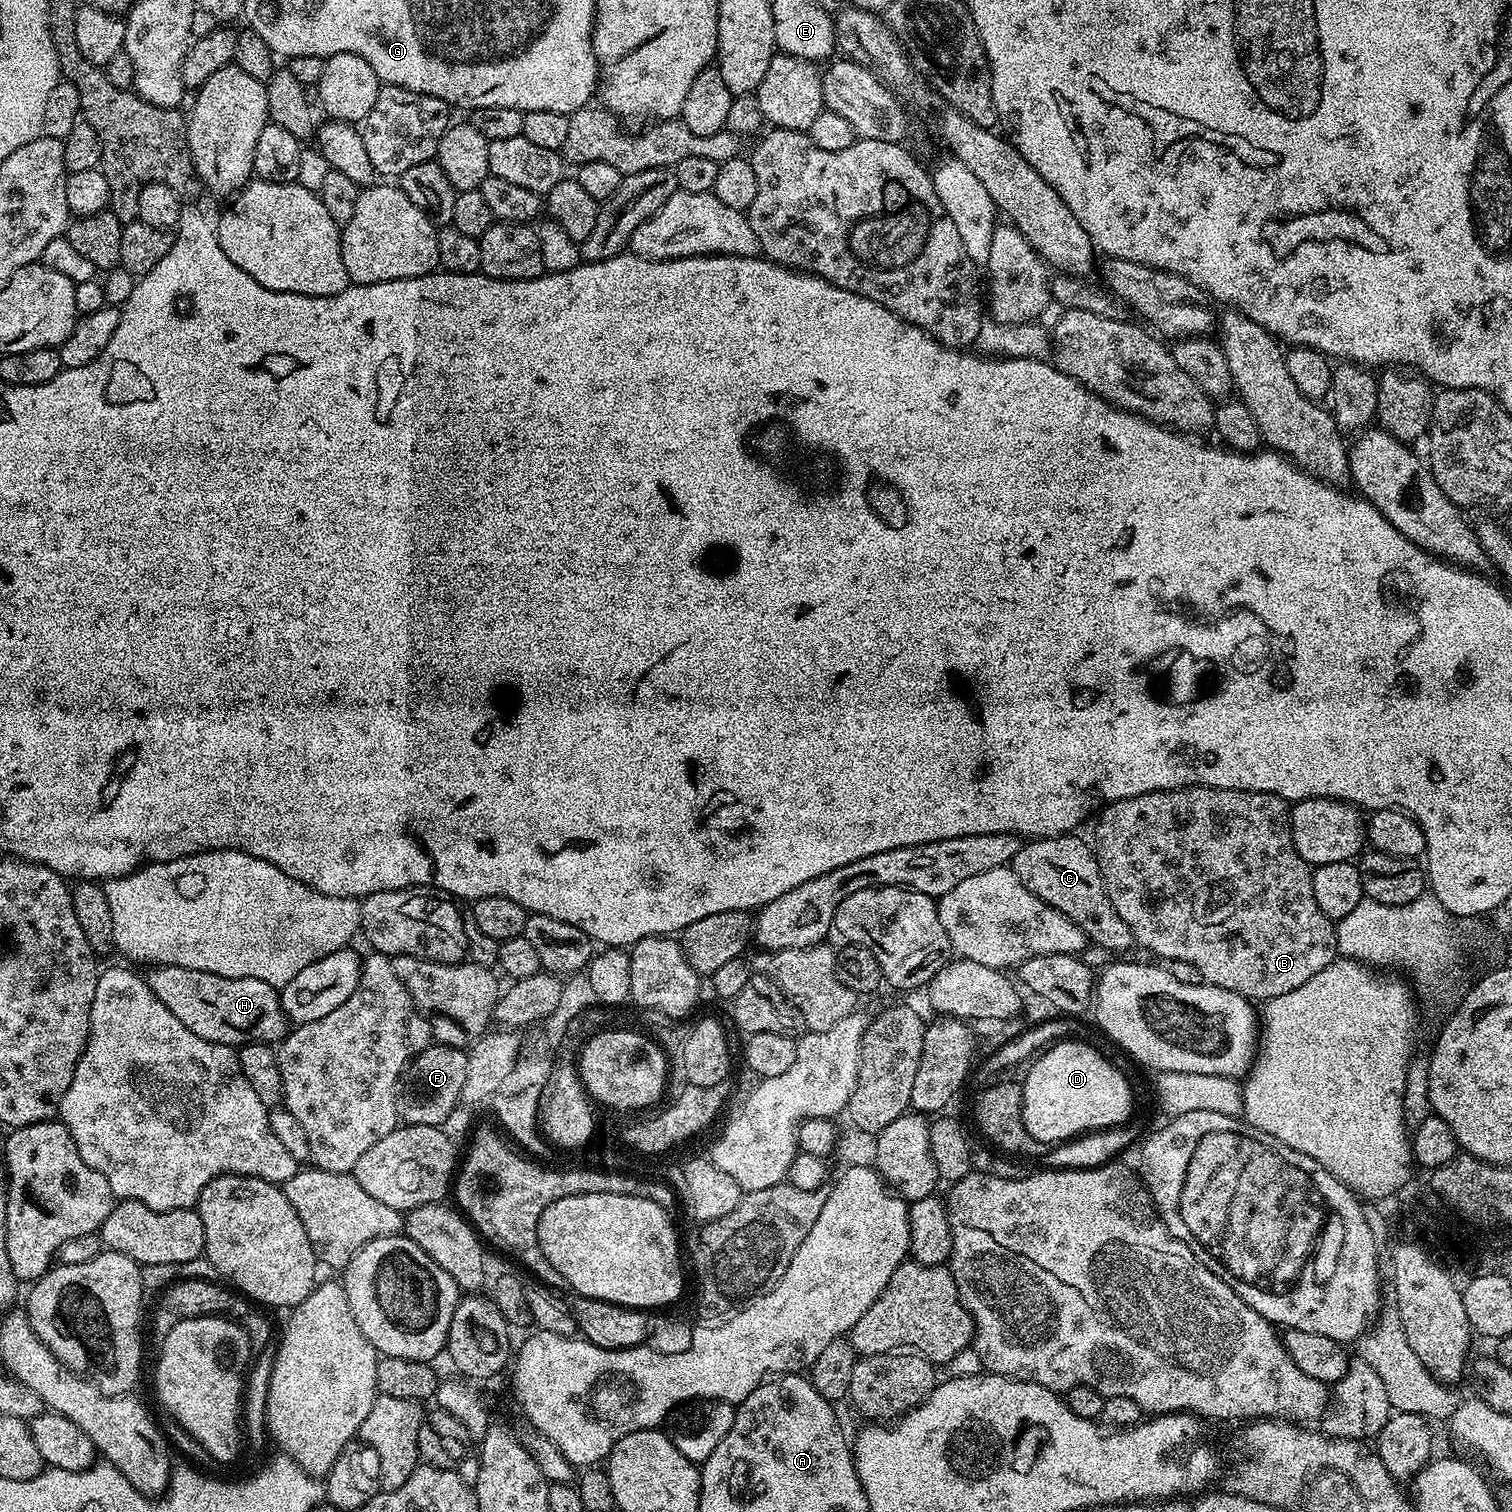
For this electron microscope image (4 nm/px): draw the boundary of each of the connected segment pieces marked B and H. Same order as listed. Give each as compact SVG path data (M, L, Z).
M1173 788L1171 792L1147 792L1134 798L1113 800L1099 816L1094 851L1110 902L1118 918L1122 918L1126 926L1130 926L1133 941L1137 945L1141 944L1146 951L1161 956L1161 961L1190 962L1190 966L1198 966L1201 981L1237 992L1253 1002L1267 1002L1275 996L1290 994L1290 990L1298 990L1298 986L1310 982L1314 974L1326 970L1326 966L1330 966L1333 960L1337 959L1333 921L1328 920L1322 910L1318 910L1318 902L1314 899L1312 868L1292 845L1292 833L1289 825L1285 823L1289 819L1290 808L1280 796L1269 792L1243 792L1233 788Z
M158 964L146 976L150 990L186 1026L186 1030L194 1030L198 1038L206 1038L215 1044L239 1046L253 1040L262 1040L265 1044L275 1045L284 1039L290 1031L290 1021L280 1005L280 993L269 981L250 978L249 976L219 976L206 970L194 970L186 966Z

